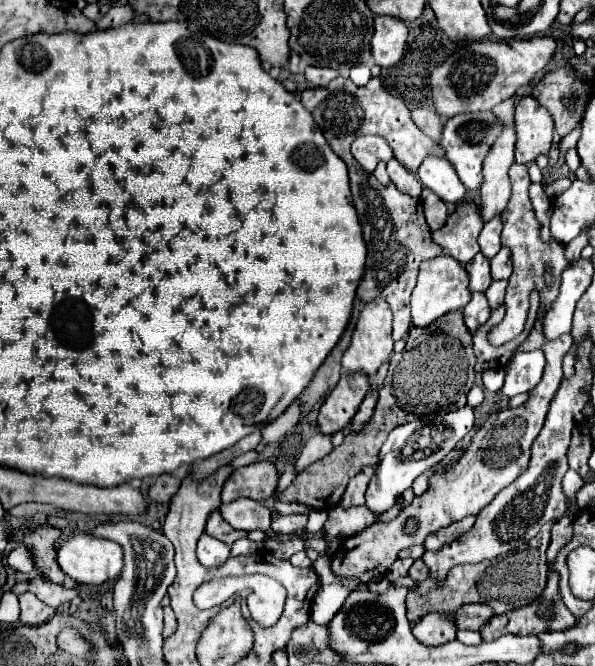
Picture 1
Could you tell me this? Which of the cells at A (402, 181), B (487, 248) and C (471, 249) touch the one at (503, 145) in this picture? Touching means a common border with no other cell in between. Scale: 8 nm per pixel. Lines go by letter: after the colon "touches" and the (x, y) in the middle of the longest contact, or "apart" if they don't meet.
A: apart
B: touches (492, 218)
C: touches (481, 214)

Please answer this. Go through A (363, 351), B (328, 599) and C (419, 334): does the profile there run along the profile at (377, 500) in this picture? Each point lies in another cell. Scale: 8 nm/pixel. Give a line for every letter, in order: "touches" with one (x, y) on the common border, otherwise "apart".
A: apart
B: apart
C: touches (391, 431)

